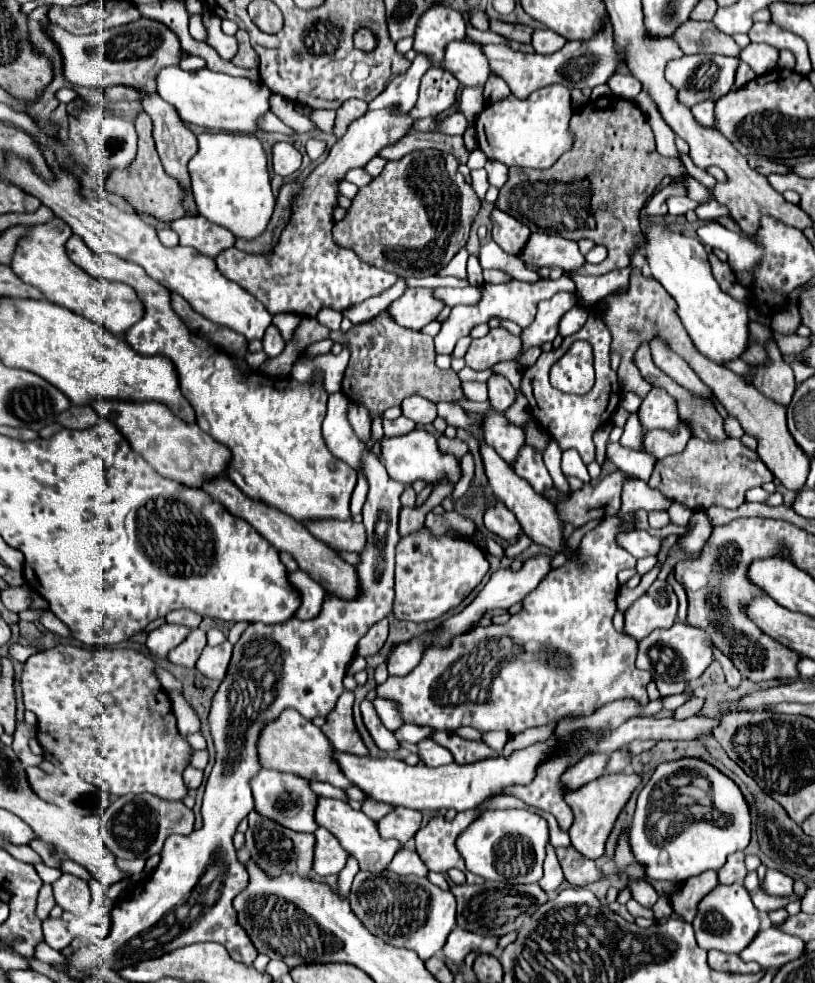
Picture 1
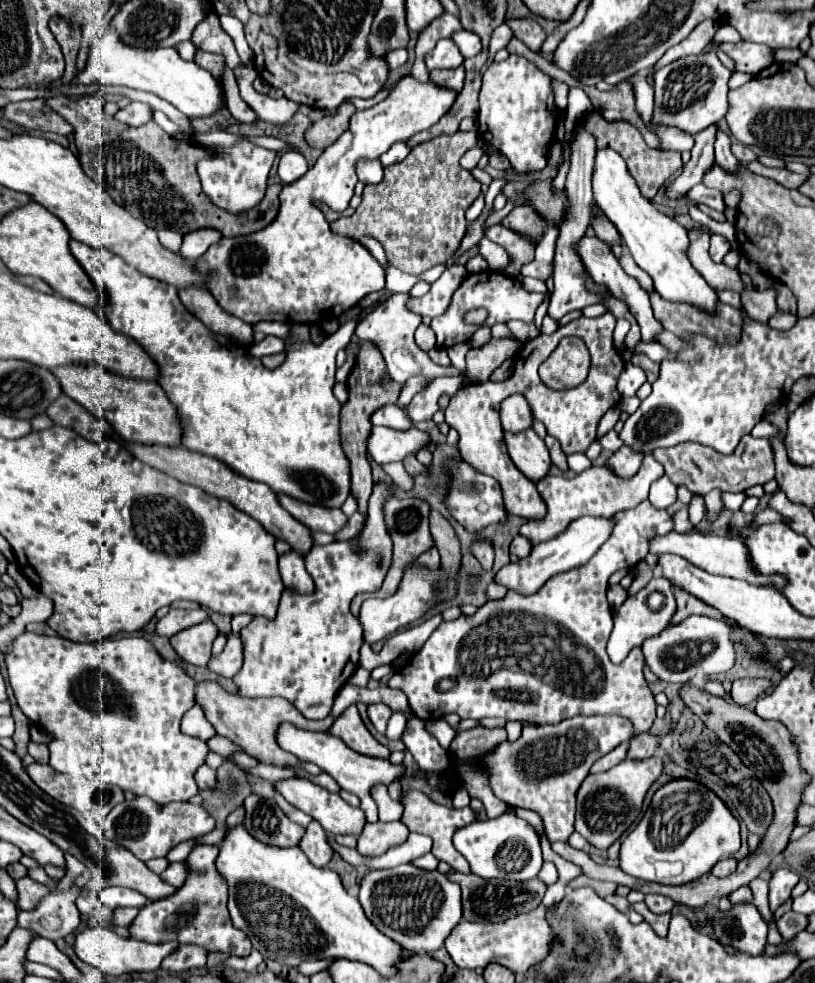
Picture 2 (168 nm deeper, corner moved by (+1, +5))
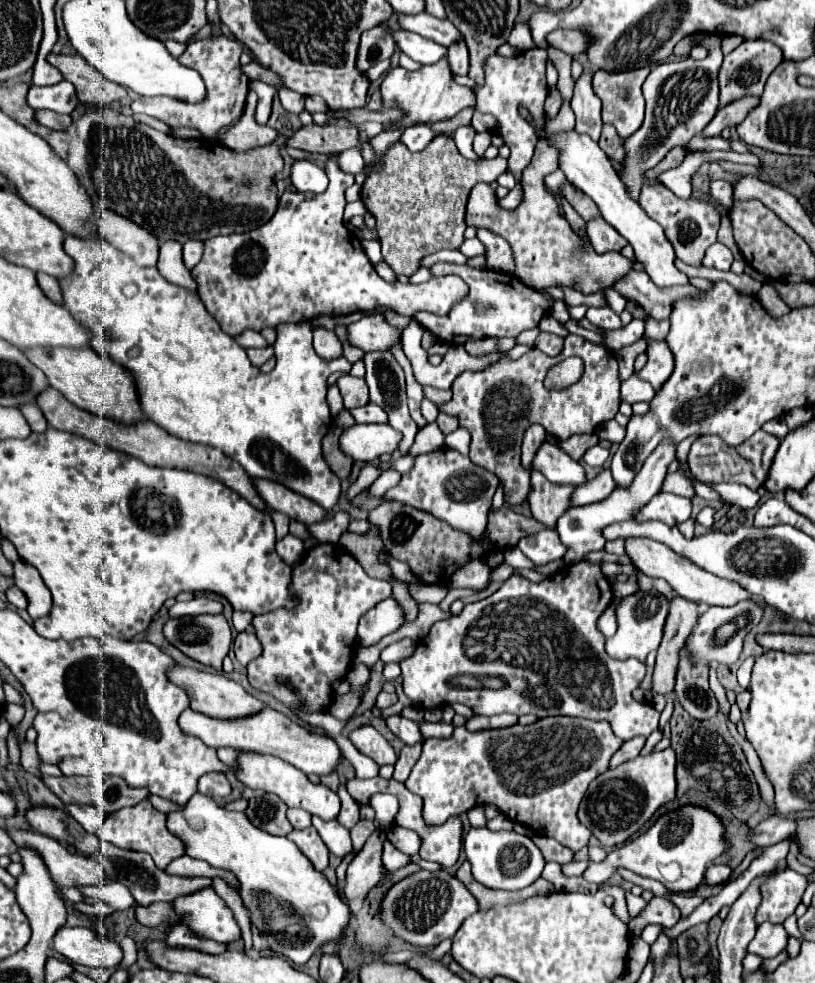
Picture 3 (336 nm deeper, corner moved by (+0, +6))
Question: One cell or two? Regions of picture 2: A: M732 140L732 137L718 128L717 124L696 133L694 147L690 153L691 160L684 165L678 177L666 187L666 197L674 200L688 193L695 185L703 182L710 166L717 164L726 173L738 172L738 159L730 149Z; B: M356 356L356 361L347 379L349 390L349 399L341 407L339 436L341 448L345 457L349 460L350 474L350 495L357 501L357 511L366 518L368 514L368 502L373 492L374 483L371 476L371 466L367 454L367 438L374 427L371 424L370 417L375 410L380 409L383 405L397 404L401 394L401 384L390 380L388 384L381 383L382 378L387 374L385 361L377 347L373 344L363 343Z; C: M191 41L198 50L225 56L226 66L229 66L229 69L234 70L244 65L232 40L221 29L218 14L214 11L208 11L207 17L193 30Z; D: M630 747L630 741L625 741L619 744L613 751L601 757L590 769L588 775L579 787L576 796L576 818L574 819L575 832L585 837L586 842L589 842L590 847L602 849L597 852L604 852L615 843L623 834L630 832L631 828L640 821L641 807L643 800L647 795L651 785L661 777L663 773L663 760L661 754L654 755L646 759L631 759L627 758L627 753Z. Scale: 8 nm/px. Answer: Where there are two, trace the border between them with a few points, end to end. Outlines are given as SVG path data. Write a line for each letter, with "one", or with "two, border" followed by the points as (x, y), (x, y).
A: two, border (718, 128), (713, 141), (713, 155), (716, 163)
B: one
C: one
D: two, border (626, 758), (611, 768), (590, 774)

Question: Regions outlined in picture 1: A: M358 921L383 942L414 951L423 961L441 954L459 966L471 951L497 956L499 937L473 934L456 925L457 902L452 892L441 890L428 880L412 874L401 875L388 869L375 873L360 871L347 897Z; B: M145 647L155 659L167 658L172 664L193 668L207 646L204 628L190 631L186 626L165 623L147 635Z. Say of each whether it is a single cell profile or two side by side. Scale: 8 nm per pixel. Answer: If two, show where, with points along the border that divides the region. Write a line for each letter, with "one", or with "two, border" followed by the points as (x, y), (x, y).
A: two, border (455, 924), (445, 940), (441, 954)
B: two, border (191, 631), (166, 655), (167, 657)

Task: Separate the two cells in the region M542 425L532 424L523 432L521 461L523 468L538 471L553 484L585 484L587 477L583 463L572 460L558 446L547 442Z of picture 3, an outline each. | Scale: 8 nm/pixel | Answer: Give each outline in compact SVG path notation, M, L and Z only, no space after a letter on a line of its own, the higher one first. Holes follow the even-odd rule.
M532 424L523 432L521 443L521 461L523 468L530 469L531 460L538 451L538 447L546 437L546 433L542 425Z
M546 439L539 445L538 451L531 460L531 471L538 471L553 484L575 485L585 484L587 477L583 463L572 460L558 446L550 444Z

